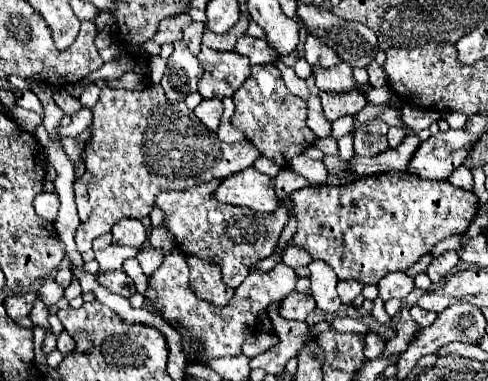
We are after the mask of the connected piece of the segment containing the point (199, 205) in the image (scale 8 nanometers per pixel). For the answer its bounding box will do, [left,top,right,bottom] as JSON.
[156,179,288,288]

